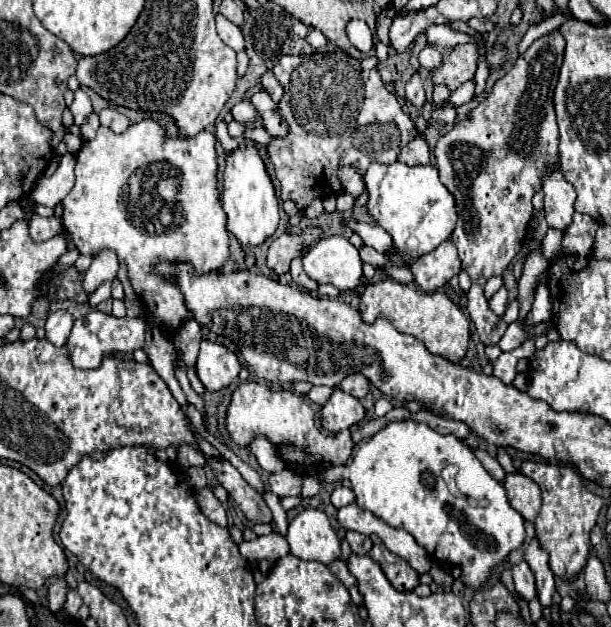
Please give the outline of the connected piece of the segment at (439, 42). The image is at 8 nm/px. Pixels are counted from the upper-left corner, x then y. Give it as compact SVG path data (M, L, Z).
M433 24L431 28L427 28L425 38L429 44L435 44L437 48L449 48L449 46L453 48L453 46L463 44L463 42L473 42L471 36L457 32L457 30L451 30L447 26L439 26L439 24Z

